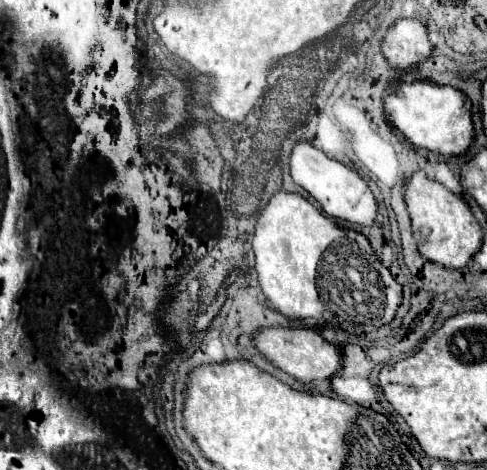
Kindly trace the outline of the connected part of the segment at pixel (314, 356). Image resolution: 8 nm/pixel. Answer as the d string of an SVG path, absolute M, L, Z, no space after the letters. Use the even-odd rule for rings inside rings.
M263 327L253 337L255 349L269 359L275 367L289 373L301 383L309 383L313 379L329 379L341 369L341 353L335 345L327 343L317 331L307 327Z

